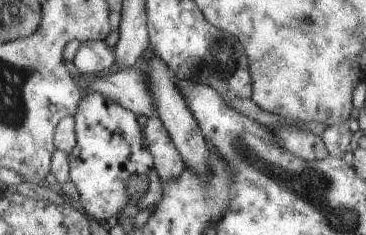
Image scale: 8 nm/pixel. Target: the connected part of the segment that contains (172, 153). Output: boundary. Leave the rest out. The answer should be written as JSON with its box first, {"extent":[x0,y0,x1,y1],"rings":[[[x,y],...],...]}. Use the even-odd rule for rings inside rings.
{"extent":[144,115,187,181],"rings":[[[156,115],[148,118],[147,126],[144,129],[147,142],[155,155],[158,171],[166,181],[180,177],[187,167],[187,163],[180,153],[178,146],[173,145],[168,128]]]}

